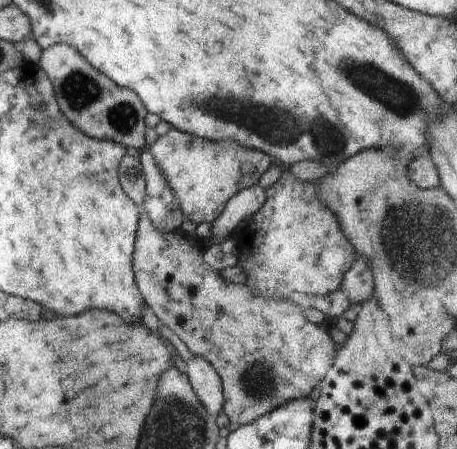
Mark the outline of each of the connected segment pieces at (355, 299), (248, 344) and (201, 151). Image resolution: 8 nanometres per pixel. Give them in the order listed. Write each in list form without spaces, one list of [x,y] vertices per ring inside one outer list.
[[[357,256],[358,260],[352,264],[352,268],[344,275],[342,290],[348,294],[353,304],[364,304],[368,298],[372,298],[374,292],[374,280],[372,270],[368,266],[368,260],[364,256]]]
[[[143,211],[140,214],[138,228],[136,232],[136,238],[134,242],[134,252],[132,260],[132,268],[134,271],[136,286],[140,289],[140,294],[144,299],[144,302],[148,304],[148,308],[156,314],[160,324],[168,326],[188,346],[188,349],[192,354],[204,358],[210,363],[210,366],[216,370],[220,380],[223,384],[223,411],[230,419],[232,424],[236,426],[250,424],[254,422],[260,416],[276,410],[279,406],[284,406],[292,400],[298,400],[300,398],[308,398],[308,395],[316,384],[324,378],[324,375],[328,371],[328,368],[332,366],[334,362],[334,341],[333,336],[320,328],[318,325],[309,321],[304,312],[305,310],[300,307],[299,304],[291,301],[286,297],[278,297],[275,295],[262,296],[262,294],[256,294],[252,288],[248,288],[248,284],[234,284],[234,282],[224,282],[224,278],[221,276],[221,272],[218,270],[212,270],[206,262],[204,262],[203,251],[200,248],[192,245],[186,238],[177,234],[176,232],[160,232],[150,216]]]
[[[173,127],[165,135],[157,135],[156,142],[148,148],[148,151],[154,156],[156,166],[160,168],[166,182],[170,184],[170,188],[172,188],[176,200],[178,200],[178,208],[182,210],[184,218],[192,220],[194,224],[202,222],[212,224],[222,214],[228,200],[243,188],[256,185],[260,176],[270,168],[272,163],[270,156],[260,152],[260,150],[246,150],[240,144],[228,139],[220,140],[220,142],[204,140],[204,138],[192,136],[192,134]]]

